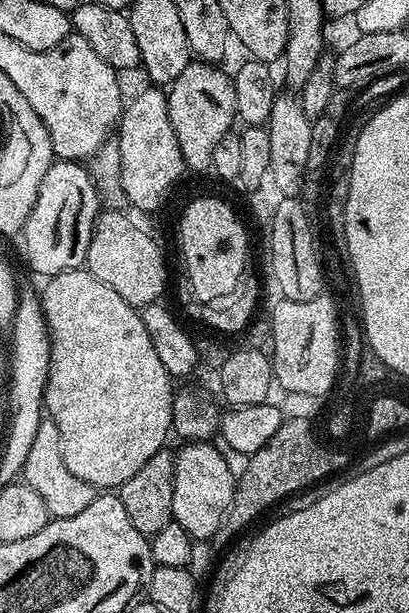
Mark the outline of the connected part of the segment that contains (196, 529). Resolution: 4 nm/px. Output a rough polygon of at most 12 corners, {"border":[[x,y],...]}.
{"border":[[218,445],[174,451],[174,522],[210,540],[237,479]]}

